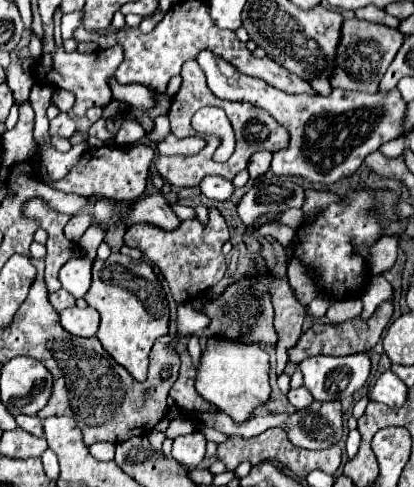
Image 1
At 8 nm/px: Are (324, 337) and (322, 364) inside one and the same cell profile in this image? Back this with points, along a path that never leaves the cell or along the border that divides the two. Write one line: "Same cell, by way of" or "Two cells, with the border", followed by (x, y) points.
Two cells, with the border (298, 366), (299, 363), (301, 363), (301, 361), (307, 360), (309, 357), (314, 357), (317, 355), (347, 356), (354, 355), (355, 353), (367, 352)

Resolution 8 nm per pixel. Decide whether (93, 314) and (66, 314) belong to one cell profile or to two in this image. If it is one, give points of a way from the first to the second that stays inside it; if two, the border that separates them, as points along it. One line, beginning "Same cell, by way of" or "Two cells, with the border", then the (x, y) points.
Same cell, by way of (68, 316)

